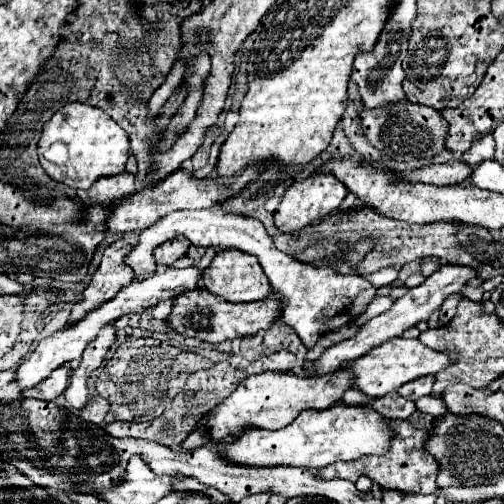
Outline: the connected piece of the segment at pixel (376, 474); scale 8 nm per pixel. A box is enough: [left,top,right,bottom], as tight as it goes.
[318,419,438,495]

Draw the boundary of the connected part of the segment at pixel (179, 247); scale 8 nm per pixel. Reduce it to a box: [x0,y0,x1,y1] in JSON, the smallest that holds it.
[154,237,190,267]

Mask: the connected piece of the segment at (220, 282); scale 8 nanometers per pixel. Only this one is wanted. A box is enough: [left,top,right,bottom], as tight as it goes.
[202,251,272,303]

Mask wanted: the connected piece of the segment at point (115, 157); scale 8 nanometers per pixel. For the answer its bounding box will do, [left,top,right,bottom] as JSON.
[38,103,130,189]

